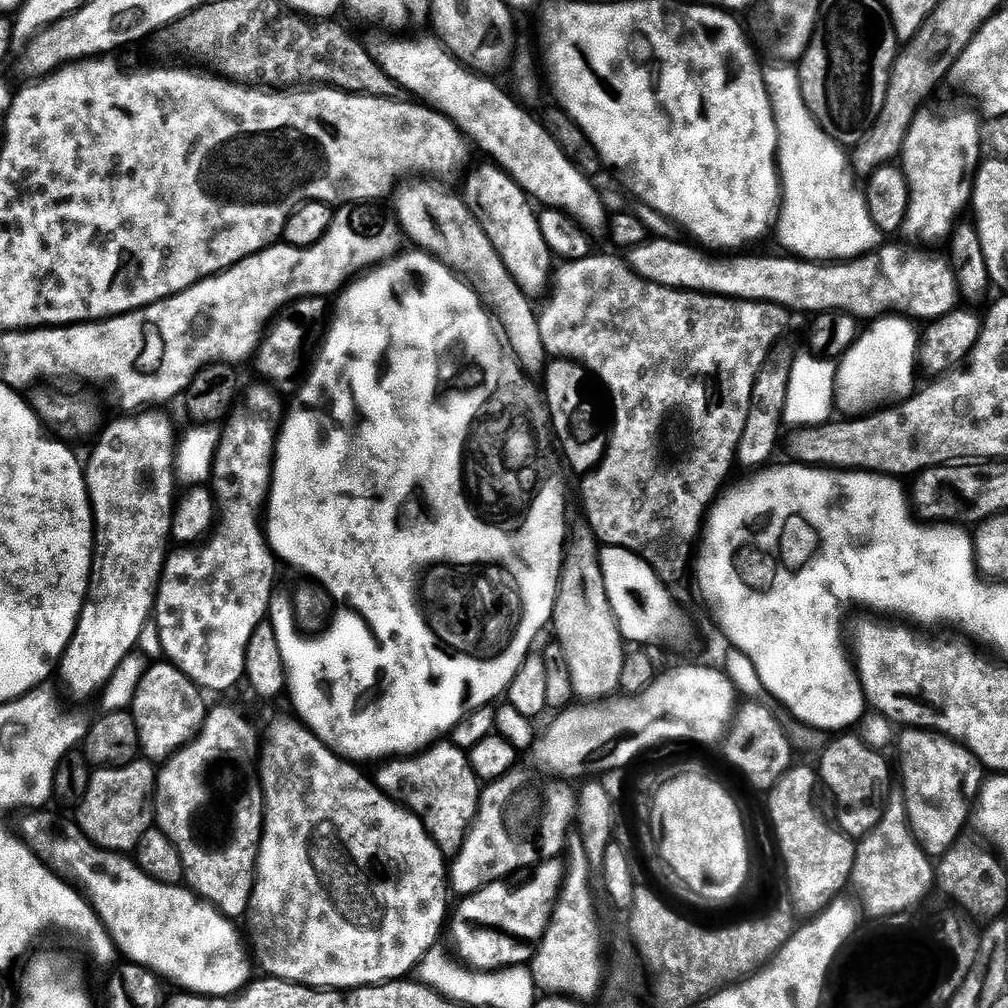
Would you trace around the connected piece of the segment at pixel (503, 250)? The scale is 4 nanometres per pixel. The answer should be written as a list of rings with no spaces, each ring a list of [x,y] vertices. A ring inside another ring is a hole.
[[[484,162],[481,168],[469,174],[468,181],[462,187],[462,195],[474,218],[478,218],[482,230],[486,230],[486,238],[494,242],[494,250],[498,250],[502,262],[506,262],[506,270],[510,270],[518,286],[529,297],[534,298],[541,291],[542,294],[554,272],[554,253],[543,237],[540,217],[530,197],[512,181],[508,173],[492,162]]]

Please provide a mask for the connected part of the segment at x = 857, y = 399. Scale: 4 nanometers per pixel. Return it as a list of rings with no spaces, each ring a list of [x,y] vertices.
[[[889,314],[877,317],[861,331],[837,363],[835,401],[840,408],[856,408],[868,397],[884,393],[891,386],[892,378],[896,385],[902,386],[913,376],[920,345],[920,332],[915,327],[909,317]]]

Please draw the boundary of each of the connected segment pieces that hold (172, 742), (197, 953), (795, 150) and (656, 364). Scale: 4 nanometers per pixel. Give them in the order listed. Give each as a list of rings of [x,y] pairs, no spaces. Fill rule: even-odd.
[[[159,663],[141,678],[130,705],[132,717],[138,726],[140,751],[153,762],[169,760],[179,752],[199,732],[206,715],[206,696],[196,683],[173,664]]]
[[[28,810],[17,822],[15,831],[24,845],[32,849],[39,860],[47,864],[57,874],[67,873],[69,877],[77,876],[84,885],[92,906],[100,915],[105,928],[109,930],[117,947],[128,954],[127,959],[134,964],[148,968],[165,981],[173,980],[185,993],[200,996],[232,998],[241,990],[249,987],[253,979],[254,964],[250,959],[249,949],[242,939],[242,932],[235,928],[233,921],[217,911],[212,905],[201,900],[191,888],[180,884],[162,884],[152,880],[140,869],[135,859],[118,852],[107,852],[92,843],[75,819],[67,820],[56,812],[49,810]]]
[[[784,62],[775,66],[777,68],[769,67],[765,71],[764,81],[778,126],[776,155],[782,185],[778,232],[780,228],[780,244],[784,247],[781,249],[801,260],[809,260],[811,256],[830,256],[834,262],[854,260],[852,252],[863,256],[860,248],[870,252],[882,240],[881,232],[870,218],[867,195],[856,189],[858,176],[845,145],[830,138],[814,114],[810,114],[802,94],[799,71]]]
[[[589,254],[581,260],[569,260],[560,265],[555,269],[554,279],[547,293],[548,301],[545,302],[544,309],[542,307],[539,309],[537,315],[538,330],[542,334],[545,353],[552,358],[576,360],[583,364],[603,385],[606,392],[608,387],[607,395],[610,397],[610,408],[614,413],[606,454],[600,459],[600,464],[581,479],[584,480],[580,484],[584,516],[588,519],[593,534],[601,540],[599,542],[601,545],[630,550],[646,561],[665,584],[675,585],[675,580],[682,579],[687,568],[689,571],[694,560],[694,545],[701,535],[702,525],[714,501],[721,495],[720,487],[723,486],[724,479],[731,474],[732,468],[734,469],[738,442],[742,438],[743,428],[746,427],[746,414],[750,414],[754,382],[758,382],[760,371],[777,351],[776,343],[783,338],[784,331],[788,328],[789,313],[777,304],[731,300],[728,296],[710,296],[707,292],[684,292],[681,288],[658,286],[649,280],[643,280],[623,259],[615,260],[612,256]]]

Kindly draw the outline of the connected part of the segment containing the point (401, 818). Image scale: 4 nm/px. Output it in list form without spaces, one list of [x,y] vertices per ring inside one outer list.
[[[299,719],[280,720],[272,728],[272,734],[267,735],[266,747],[263,749],[260,757],[260,785],[264,788],[264,836],[260,839],[260,856],[256,860],[256,884],[252,888],[252,901],[248,904],[246,921],[248,920],[248,932],[246,928],[246,940],[250,945],[251,955],[265,977],[274,980],[285,980],[291,984],[304,984],[307,988],[317,990],[351,990],[354,988],[366,988],[374,984],[382,984],[393,980],[403,980],[409,975],[408,971],[415,969],[423,961],[424,957],[433,951],[436,939],[440,936],[440,931],[445,931],[446,921],[450,916],[450,904],[448,908],[448,896],[450,897],[450,872],[446,867],[446,857],[444,852],[434,842],[434,838],[426,830],[426,826],[410,809],[402,804],[397,804],[391,796],[387,796],[381,788],[376,787],[371,779],[368,780],[359,772],[355,763],[349,762],[342,756],[337,756],[331,748],[328,748],[319,738],[313,734]]]

